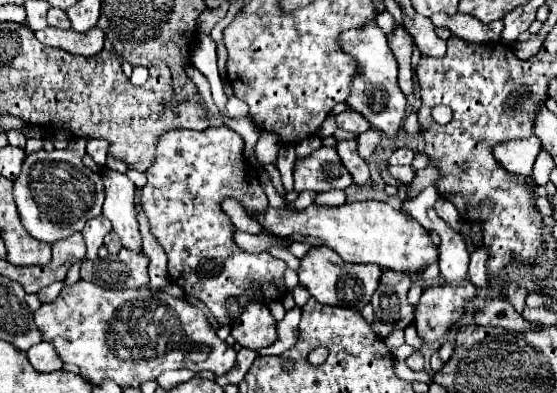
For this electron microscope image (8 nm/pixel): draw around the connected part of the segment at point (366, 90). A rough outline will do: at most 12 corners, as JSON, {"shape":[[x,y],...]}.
{"shape":[[370,22],[340,34],[360,62],[350,108],[390,140],[406,118],[398,64]]}

